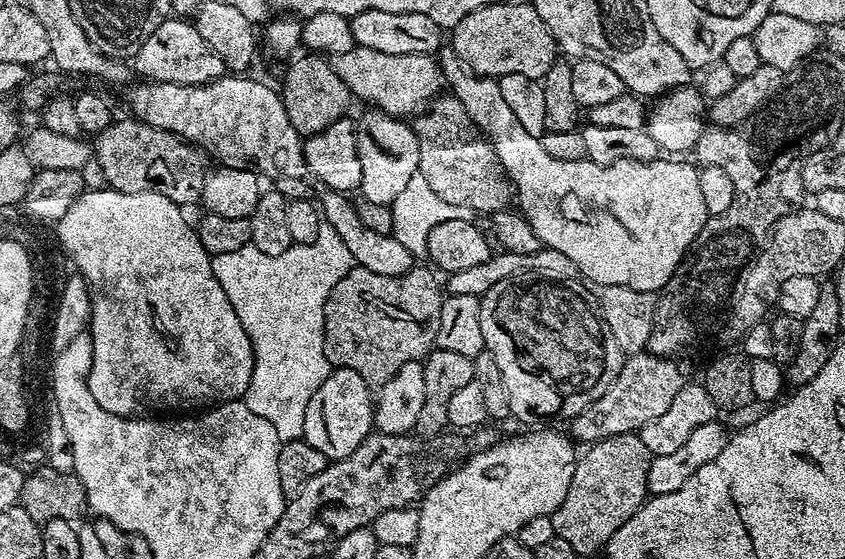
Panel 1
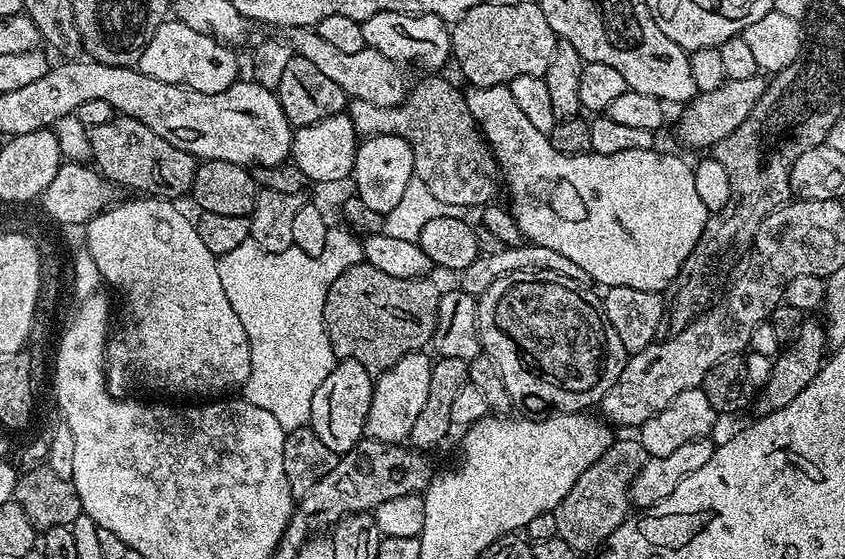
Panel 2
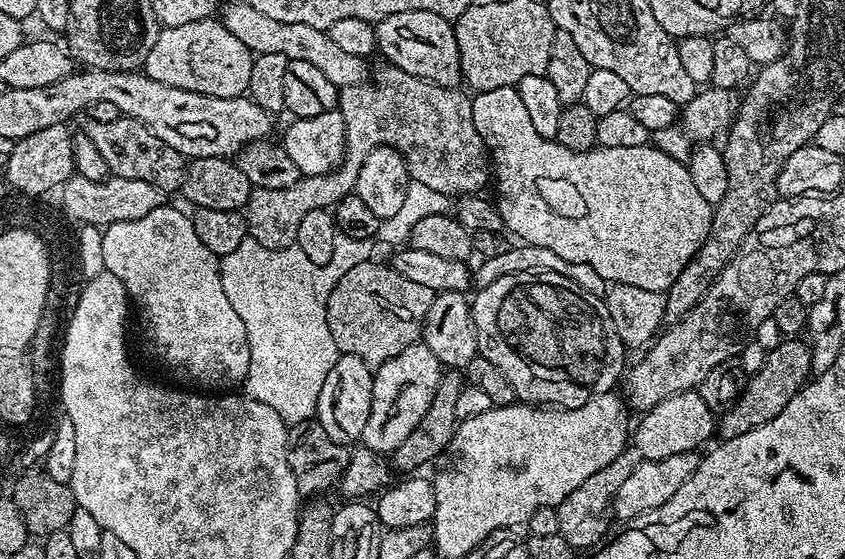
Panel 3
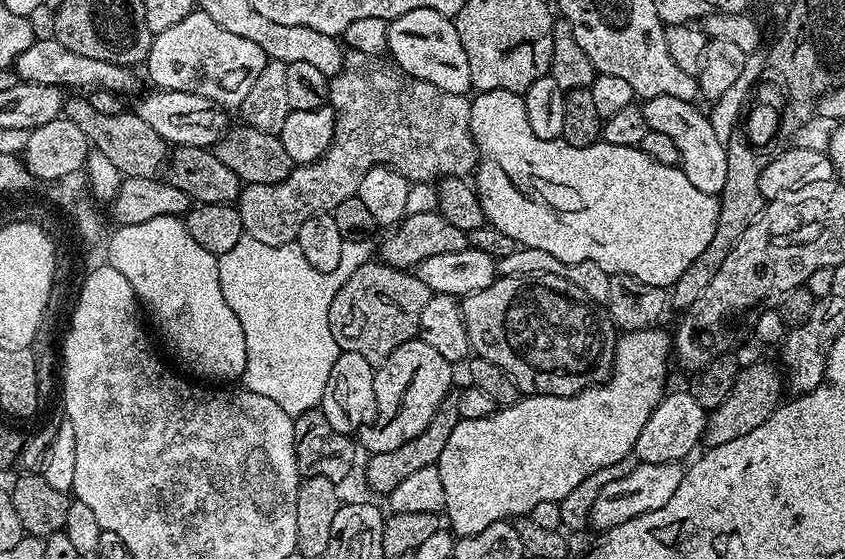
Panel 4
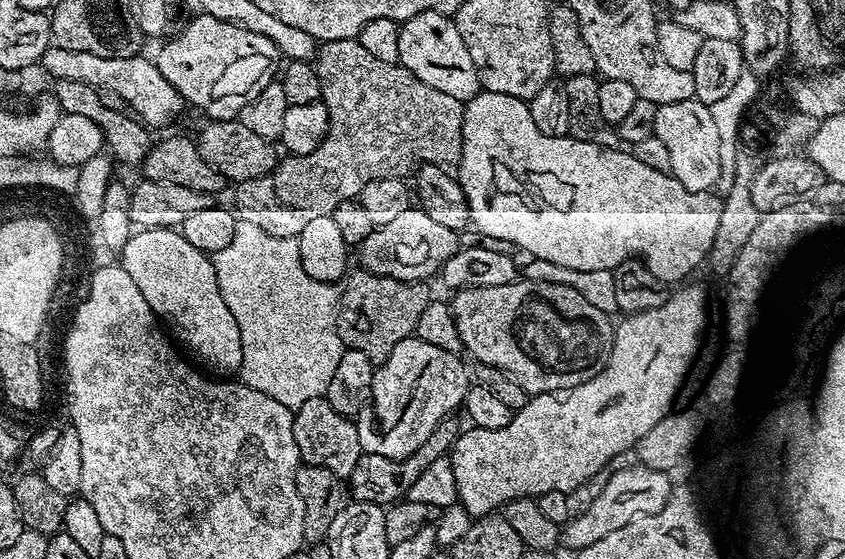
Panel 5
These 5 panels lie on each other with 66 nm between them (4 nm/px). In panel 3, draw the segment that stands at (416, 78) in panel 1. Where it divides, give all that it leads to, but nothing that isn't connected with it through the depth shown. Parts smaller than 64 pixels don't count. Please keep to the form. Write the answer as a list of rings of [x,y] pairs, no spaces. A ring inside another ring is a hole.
[[[242,2],[225,6],[222,23],[226,30],[230,30],[230,34],[234,34],[234,38],[238,38],[238,42],[242,42],[242,46],[246,46],[252,53],[282,54],[288,60],[311,62],[339,89],[362,84],[369,79],[370,68],[368,72],[367,66],[364,65],[367,64],[365,57],[345,54],[323,28],[302,26],[302,22],[278,22],[275,18],[254,10],[254,6],[246,6]]]

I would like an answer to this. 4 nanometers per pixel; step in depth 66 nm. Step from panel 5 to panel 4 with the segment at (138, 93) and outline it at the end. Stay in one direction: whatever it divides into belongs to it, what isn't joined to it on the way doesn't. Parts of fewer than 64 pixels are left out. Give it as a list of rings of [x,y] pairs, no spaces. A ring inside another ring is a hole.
[[[54,38],[47,39],[33,40],[31,46],[16,59],[14,71],[21,81],[42,86],[58,86],[62,90],[105,88],[121,94],[127,93],[127,88],[135,86],[136,76],[132,73],[135,71],[129,65],[102,62],[98,58],[86,58],[83,54],[74,54],[74,50],[66,50],[66,46],[62,46],[62,42]]]

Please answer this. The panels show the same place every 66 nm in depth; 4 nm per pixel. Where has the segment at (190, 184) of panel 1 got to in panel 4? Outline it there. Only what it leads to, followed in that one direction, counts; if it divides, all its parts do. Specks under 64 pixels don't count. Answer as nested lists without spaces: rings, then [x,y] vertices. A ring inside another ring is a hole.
[[[72,94],[65,99],[63,115],[74,122],[89,140],[91,147],[106,154],[124,178],[130,176],[156,176],[165,167],[170,155],[170,145],[162,139],[135,111],[125,110],[118,114],[101,114],[90,106],[88,96]]]

